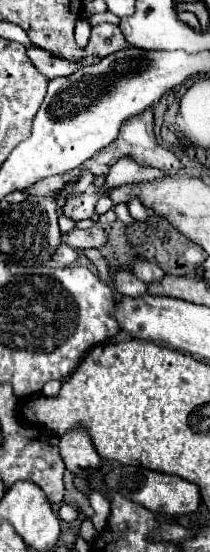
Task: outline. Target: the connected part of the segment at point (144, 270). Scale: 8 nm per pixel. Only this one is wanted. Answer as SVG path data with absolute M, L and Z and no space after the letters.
M136 260L132 272L142 280L142 282L154 282L154 280L162 280L164 278L164 270L154 264L154 262L146 262L146 260Z

